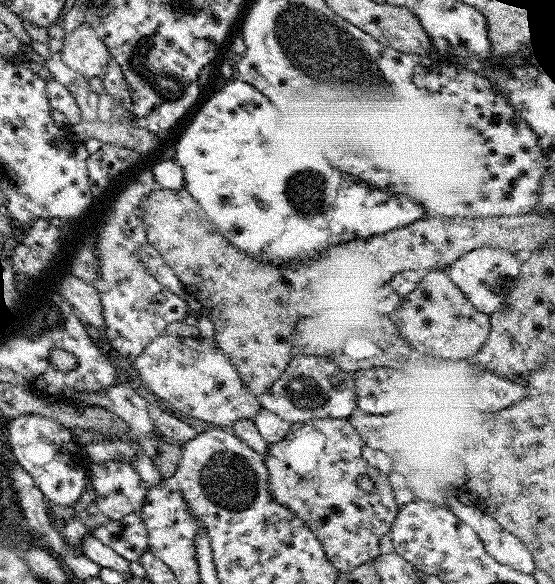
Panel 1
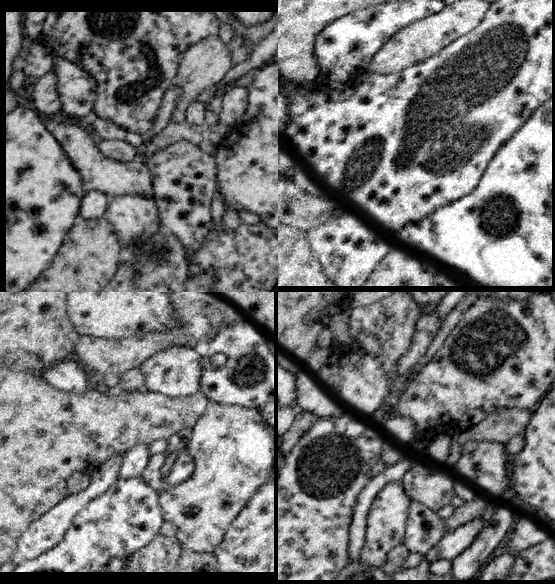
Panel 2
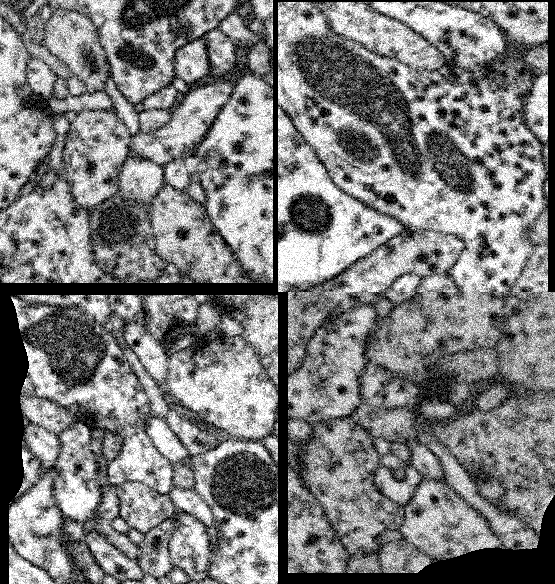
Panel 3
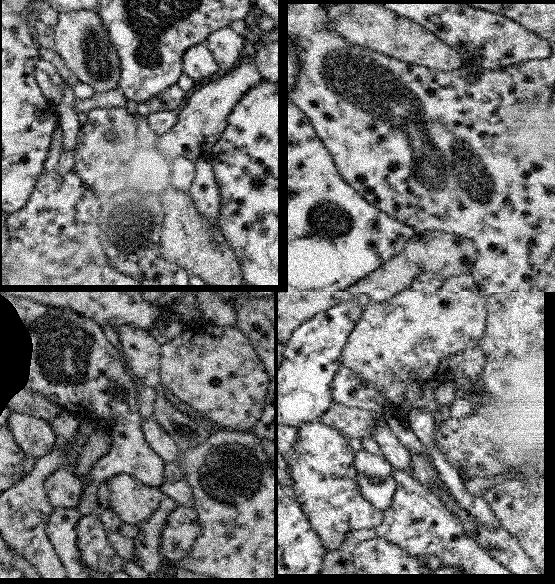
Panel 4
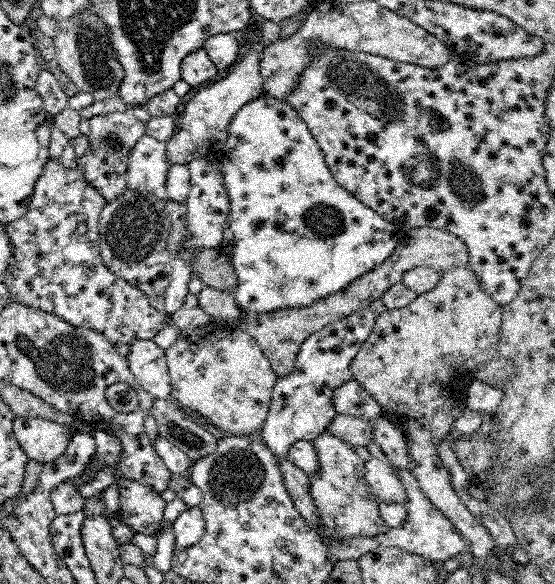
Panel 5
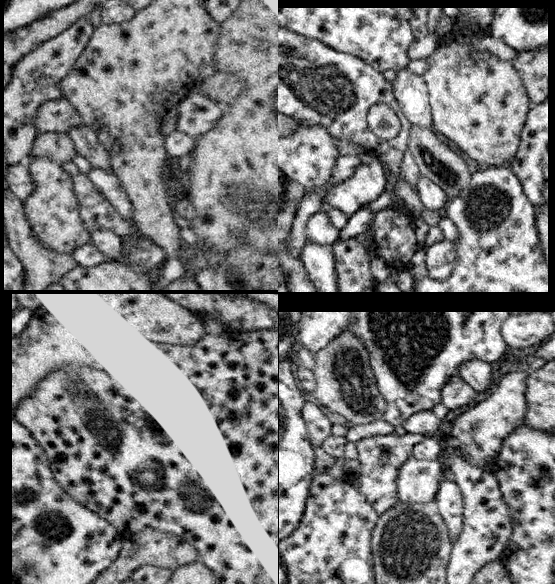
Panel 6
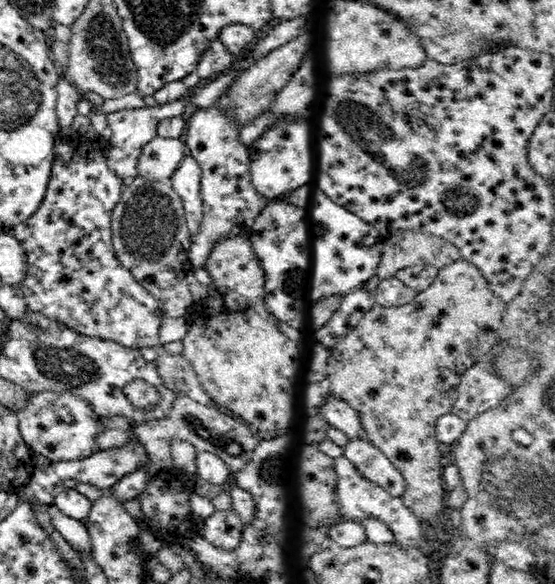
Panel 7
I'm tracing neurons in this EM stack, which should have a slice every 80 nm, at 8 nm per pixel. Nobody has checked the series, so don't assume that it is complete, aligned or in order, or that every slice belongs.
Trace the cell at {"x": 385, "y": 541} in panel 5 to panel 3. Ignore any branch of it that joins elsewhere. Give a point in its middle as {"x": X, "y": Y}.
{"x": 438, "y": 522}

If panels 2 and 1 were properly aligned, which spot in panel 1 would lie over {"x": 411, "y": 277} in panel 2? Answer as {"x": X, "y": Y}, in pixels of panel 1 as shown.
{"x": 424, "y": 297}

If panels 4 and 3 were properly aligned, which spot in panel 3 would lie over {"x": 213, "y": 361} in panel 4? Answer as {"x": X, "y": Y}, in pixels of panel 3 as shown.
{"x": 225, "y": 370}

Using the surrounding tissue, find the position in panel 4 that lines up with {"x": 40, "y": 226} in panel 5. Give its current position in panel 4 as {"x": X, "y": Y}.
{"x": 42, "y": 218}

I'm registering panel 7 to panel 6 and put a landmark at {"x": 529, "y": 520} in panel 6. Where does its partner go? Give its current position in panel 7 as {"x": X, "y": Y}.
{"x": 268, "y": 205}

